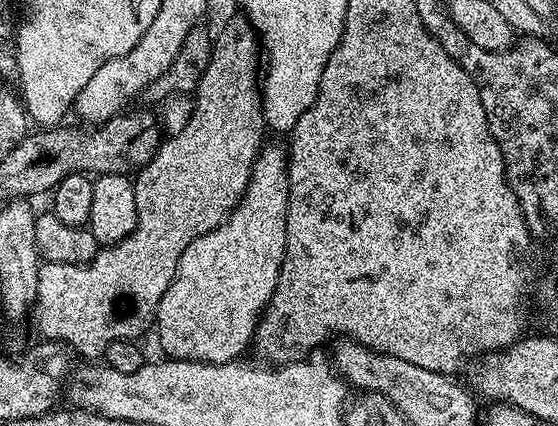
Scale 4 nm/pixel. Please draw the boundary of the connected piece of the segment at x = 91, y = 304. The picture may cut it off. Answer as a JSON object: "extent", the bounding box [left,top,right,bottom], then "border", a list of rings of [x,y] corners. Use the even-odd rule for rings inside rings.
{"extent":[33,19,265,357],"border":[[[246,19],[231,20],[223,28],[223,33],[211,45],[211,57],[205,72],[201,75],[200,84],[196,86],[193,93],[193,107],[189,122],[185,122],[185,130],[181,130],[181,134],[171,136],[164,139],[160,143],[159,149],[153,154],[150,162],[143,167],[134,177],[135,185],[135,201],[137,202],[137,222],[135,228],[124,240],[120,240],[118,244],[108,244],[100,247],[99,252],[88,264],[48,264],[46,262],[39,265],[39,277],[37,278],[37,298],[33,305],[33,316],[39,319],[39,332],[44,336],[42,339],[60,340],[72,353],[80,352],[83,356],[99,356],[102,357],[107,351],[107,347],[118,340],[135,340],[148,327],[149,329],[155,323],[155,312],[159,309],[161,298],[165,294],[165,290],[169,290],[169,286],[175,277],[177,270],[177,262],[181,258],[181,254],[185,254],[185,246],[189,246],[189,242],[193,242],[193,238],[201,238],[201,234],[205,234],[209,230],[216,228],[218,224],[222,224],[227,219],[227,215],[234,210],[239,199],[245,194],[245,190],[249,186],[249,178],[253,170],[253,162],[259,156],[259,150],[265,143],[265,121],[263,119],[263,94],[261,91],[261,41],[254,28],[247,23]]]}

